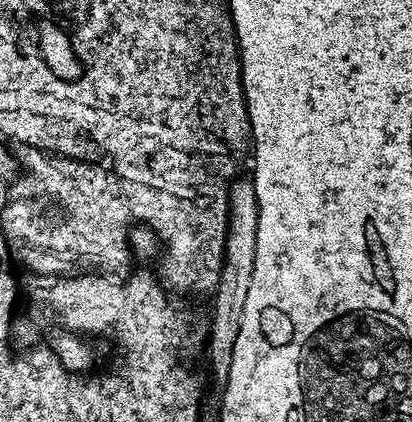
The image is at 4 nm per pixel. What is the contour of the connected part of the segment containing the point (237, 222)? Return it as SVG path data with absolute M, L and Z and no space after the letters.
M240 176L228 190L228 231L224 245L224 257L220 264L220 281L211 295L212 318L208 322L206 354L212 365L212 378L217 384L228 380L230 360L234 356L234 340L238 340L238 328L242 328L242 316L246 312L246 296L250 292L250 280L254 276L254 260L258 252L258 196L251 177Z

